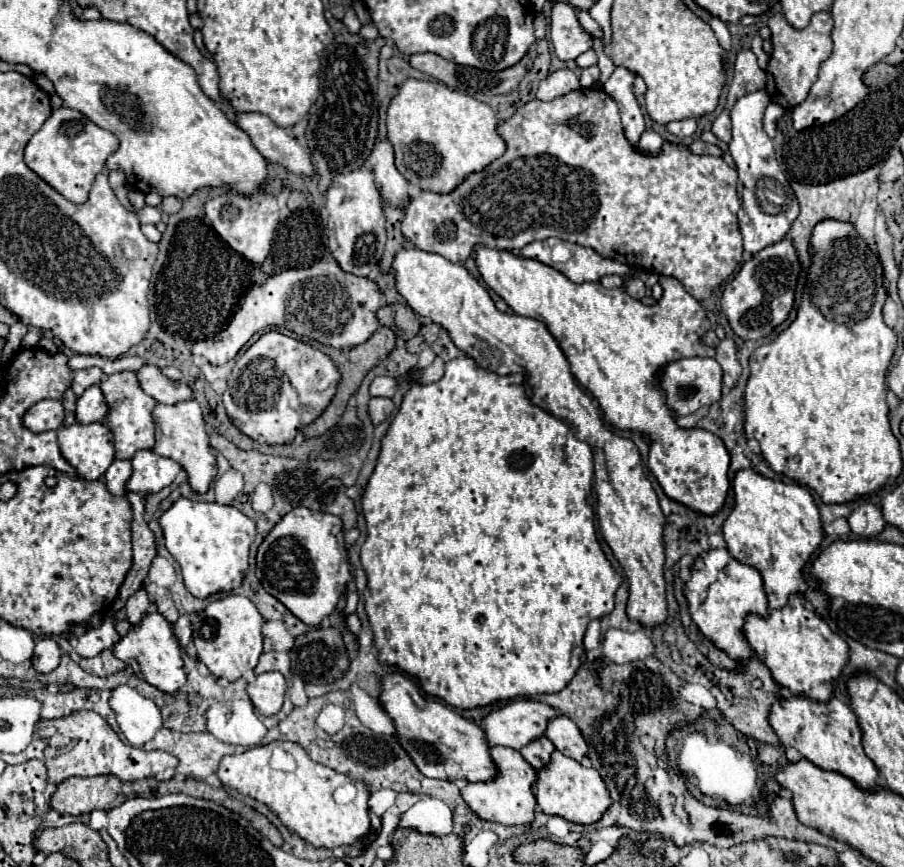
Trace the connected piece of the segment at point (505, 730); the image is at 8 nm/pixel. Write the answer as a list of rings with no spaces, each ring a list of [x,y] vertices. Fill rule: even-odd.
[[[515,699],[481,719],[481,727],[491,745],[523,749],[531,741],[543,737],[549,721],[557,715],[557,709],[551,705],[531,699]]]

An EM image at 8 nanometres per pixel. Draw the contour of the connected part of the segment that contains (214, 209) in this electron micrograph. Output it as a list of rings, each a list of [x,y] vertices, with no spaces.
[[[259,191],[259,193],[253,193],[251,197],[221,193],[205,205],[205,213],[213,229],[223,237],[223,241],[227,241],[231,249],[235,249],[245,259],[259,265],[265,261],[271,249],[277,225],[283,219],[287,219],[291,213],[287,207],[287,197],[289,197],[289,191],[281,191],[279,195],[269,195],[267,191]]]

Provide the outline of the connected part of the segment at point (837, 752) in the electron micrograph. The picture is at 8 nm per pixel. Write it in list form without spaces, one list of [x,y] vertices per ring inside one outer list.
[[[807,697],[781,699],[773,705],[769,723],[785,747],[795,747],[819,769],[841,773],[863,791],[881,789],[881,785],[877,785],[879,771],[865,755],[861,745],[861,727],[857,723],[857,715],[837,697],[833,697],[829,703],[817,703]]]

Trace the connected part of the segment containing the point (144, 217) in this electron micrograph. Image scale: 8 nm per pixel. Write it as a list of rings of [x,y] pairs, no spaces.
[[[145,205],[141,211],[137,211],[137,217],[141,223],[157,223],[161,219],[161,211],[157,207]]]

